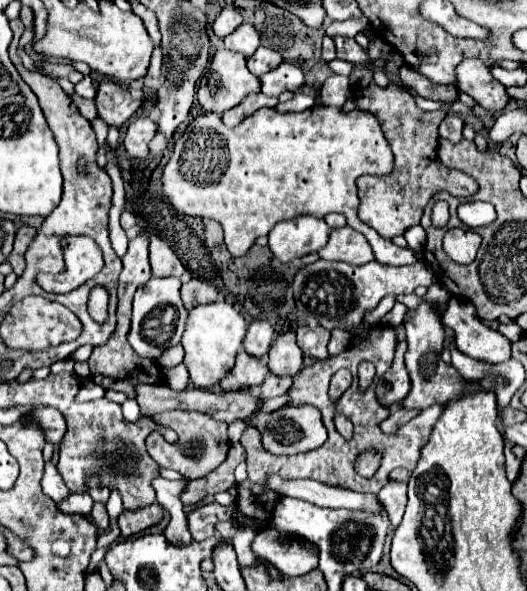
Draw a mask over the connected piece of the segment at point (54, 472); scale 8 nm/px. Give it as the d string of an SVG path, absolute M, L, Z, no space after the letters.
M51 460L45 462L45 474L43 474L43 478L41 478L41 488L43 488L43 492L45 492L53 502L57 502L57 504L63 502L63 500L71 494L69 488L65 486L65 482L63 482L57 466L55 466Z

